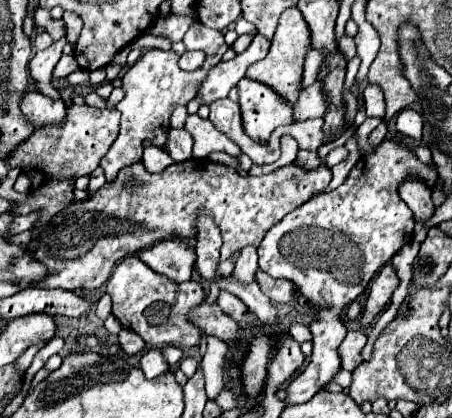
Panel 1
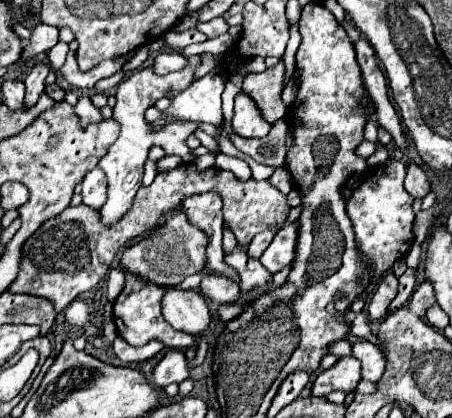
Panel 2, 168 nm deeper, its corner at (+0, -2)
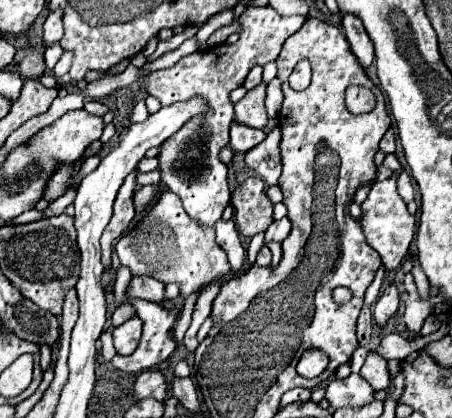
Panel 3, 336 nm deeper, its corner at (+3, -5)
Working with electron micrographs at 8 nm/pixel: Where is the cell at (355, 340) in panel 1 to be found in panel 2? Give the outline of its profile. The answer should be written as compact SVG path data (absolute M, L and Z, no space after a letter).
M356 341L352 347L352 353L362 363L362 379L368 379L374 383L380 381L386 367L386 361L380 349L370 341Z

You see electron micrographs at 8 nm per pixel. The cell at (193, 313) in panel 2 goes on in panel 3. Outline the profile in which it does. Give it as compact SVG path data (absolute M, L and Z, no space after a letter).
M141 276L141 278L133 278L129 288L127 288L129 296L141 296L143 300L149 302L157 302L157 304L165 304L165 286L159 280Z

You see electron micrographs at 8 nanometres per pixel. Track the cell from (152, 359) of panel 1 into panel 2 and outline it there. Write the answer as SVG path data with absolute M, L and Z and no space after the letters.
M168 349L168 353L162 357L162 361L156 365L154 373L154 383L160 387L166 387L170 383L182 383L190 377L188 365L186 365L186 357L182 351L178 349Z

